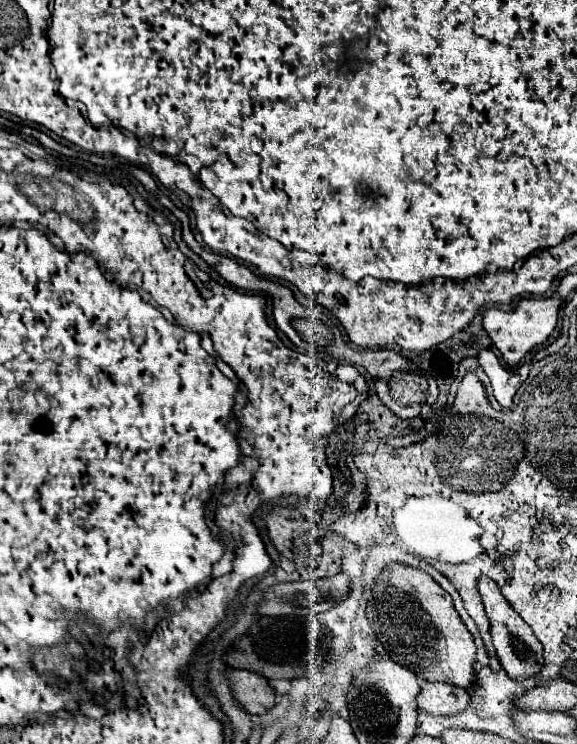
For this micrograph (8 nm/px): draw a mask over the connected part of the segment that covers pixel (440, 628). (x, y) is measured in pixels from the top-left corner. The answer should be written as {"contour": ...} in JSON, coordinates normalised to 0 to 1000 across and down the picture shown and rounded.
{"contour":[[[676,758],[645,790],[645,806],[634,817],[652,858],[676,876],[676,884],[742,917],[787,919],[815,927],[825,922],[825,866],[797,833],[780,798],[738,769]]]}

